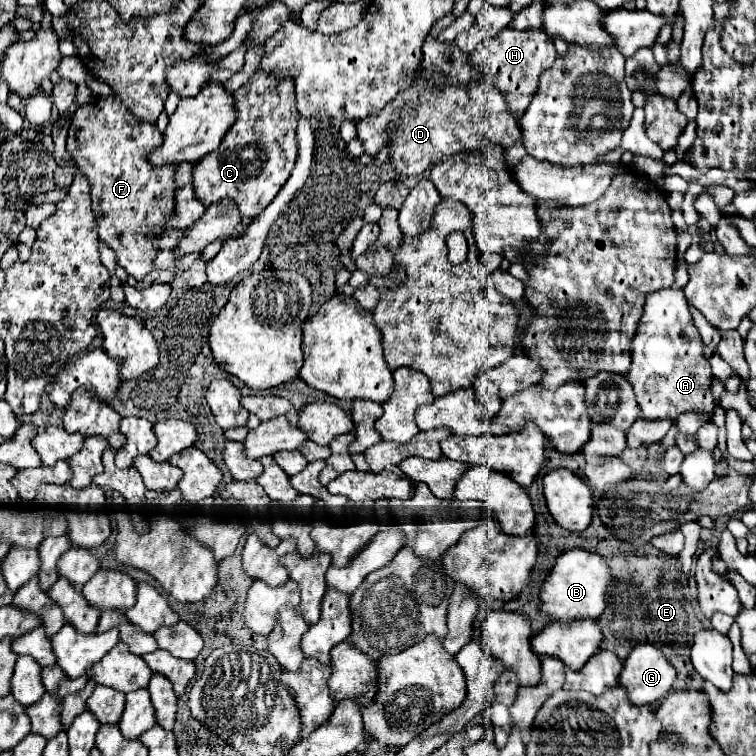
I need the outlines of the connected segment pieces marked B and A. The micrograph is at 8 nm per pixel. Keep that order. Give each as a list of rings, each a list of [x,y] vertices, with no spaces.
[[[570,549],[562,553],[550,575],[544,579],[540,589],[540,611],[550,621],[574,621],[574,619],[598,619],[606,607],[606,587],[612,575],[604,557],[588,553],[584,549]]]
[[[660,289],[646,297],[638,333],[630,345],[632,365],[626,379],[634,387],[642,419],[676,421],[682,413],[700,413],[704,421],[714,417],[714,395],[710,391],[712,369],[702,355],[702,339],[694,327],[682,289]]]

